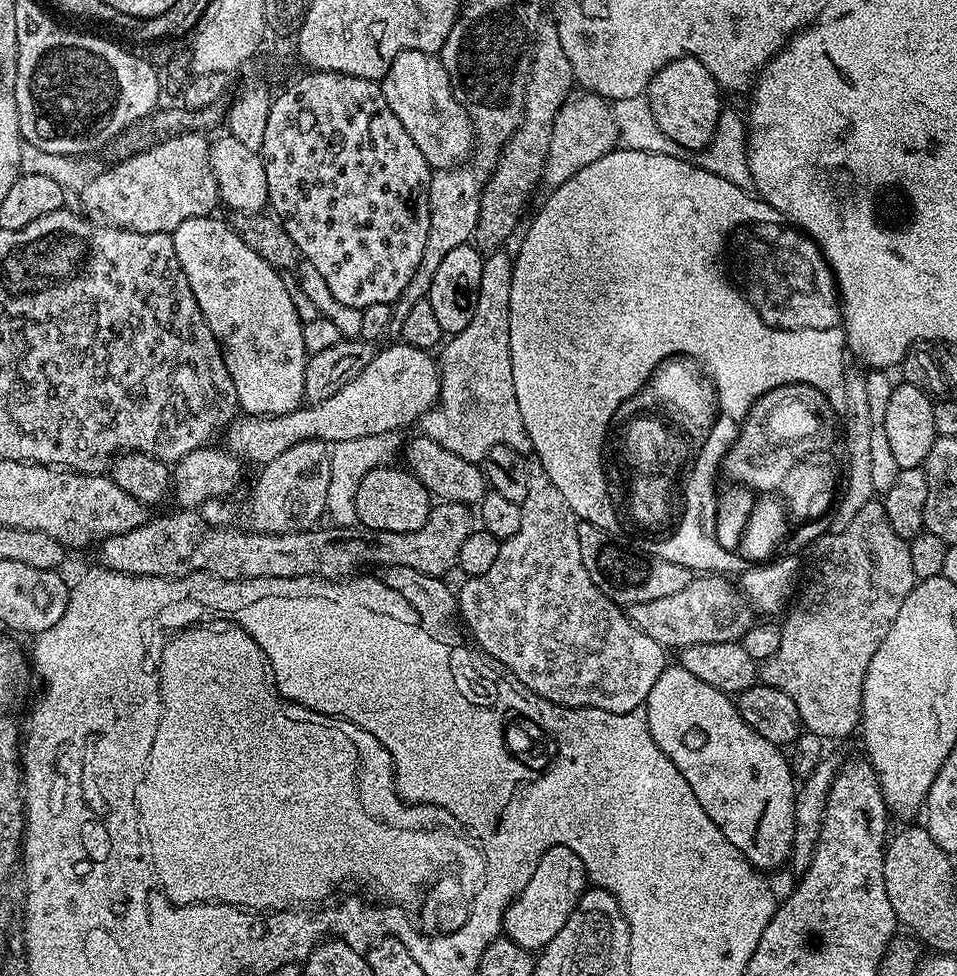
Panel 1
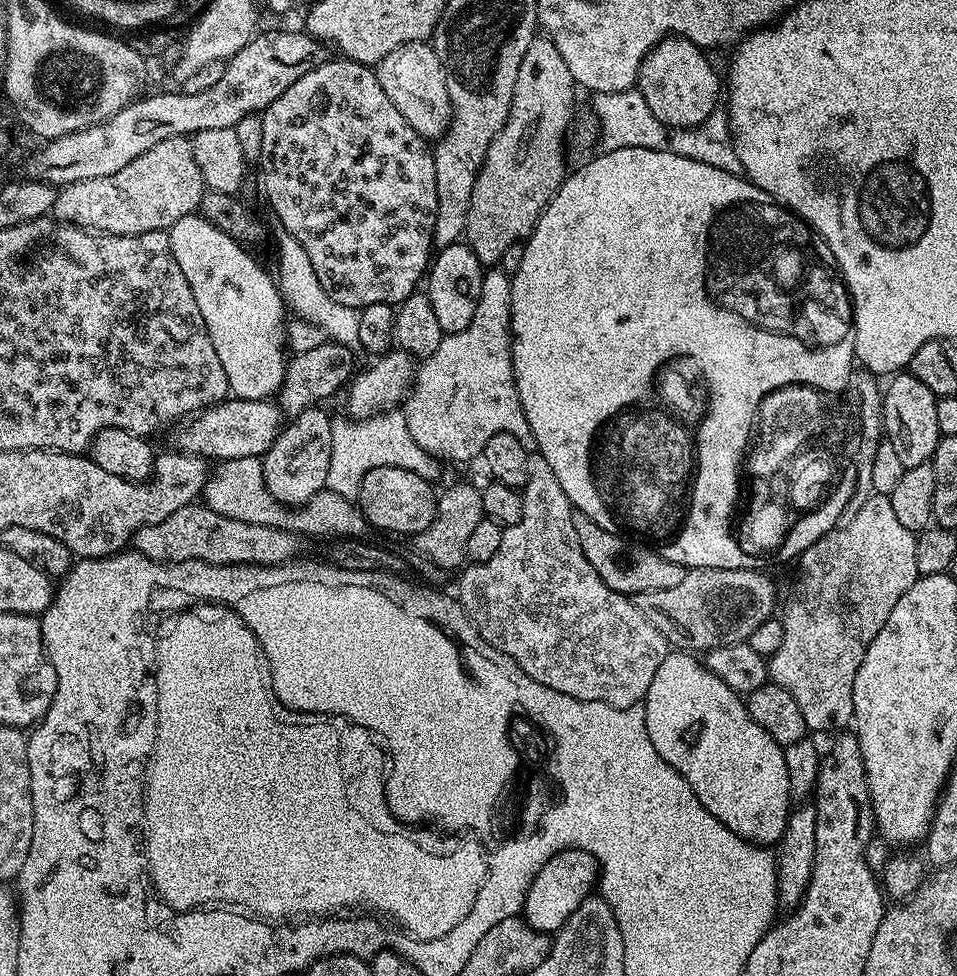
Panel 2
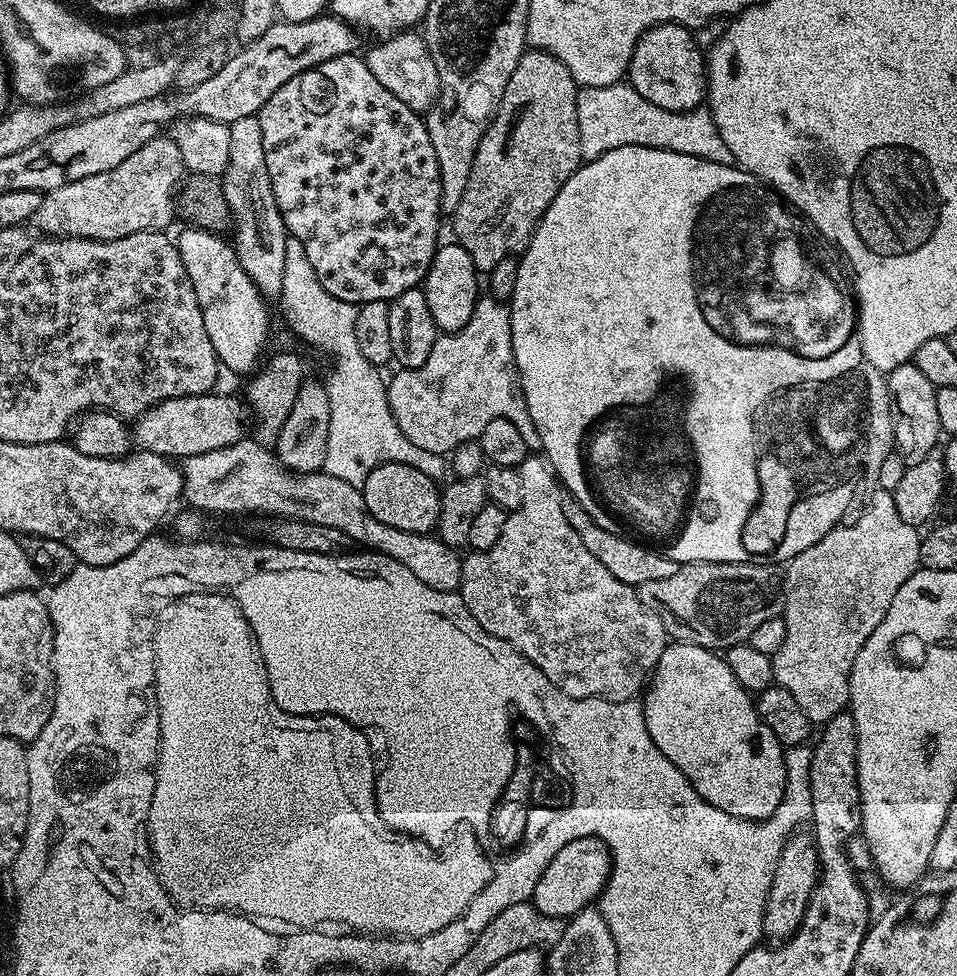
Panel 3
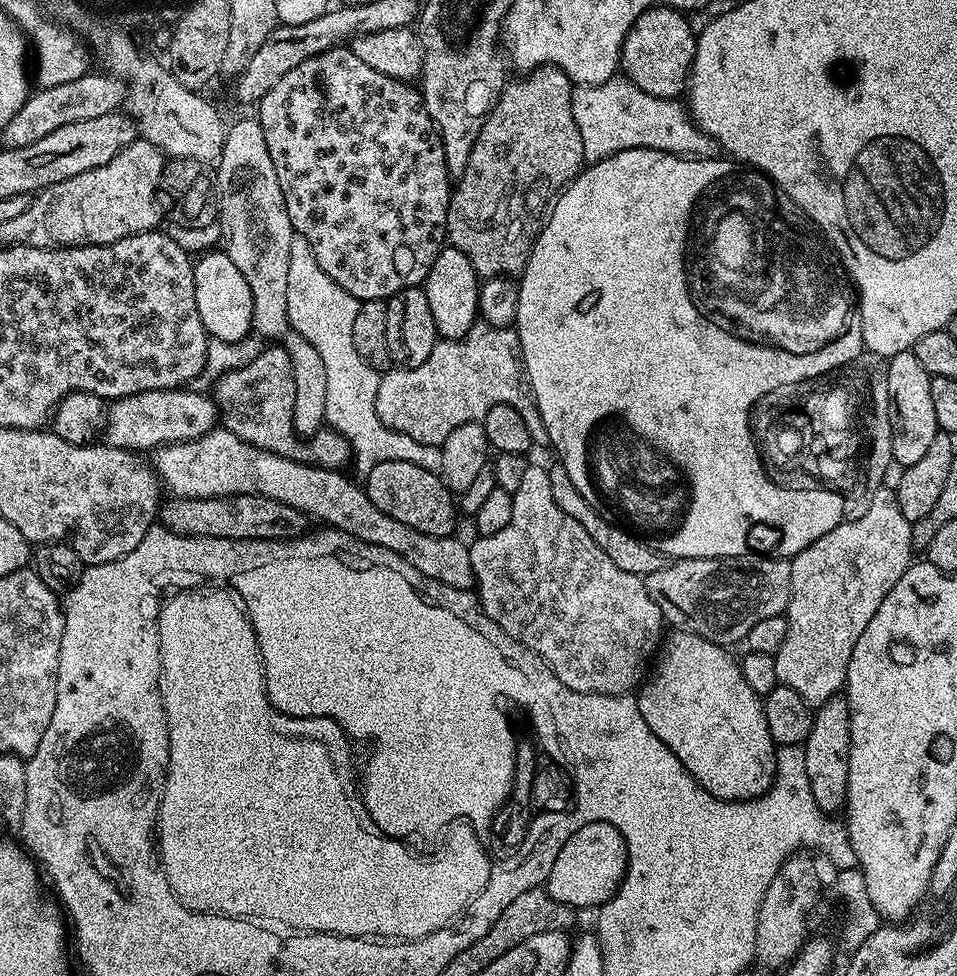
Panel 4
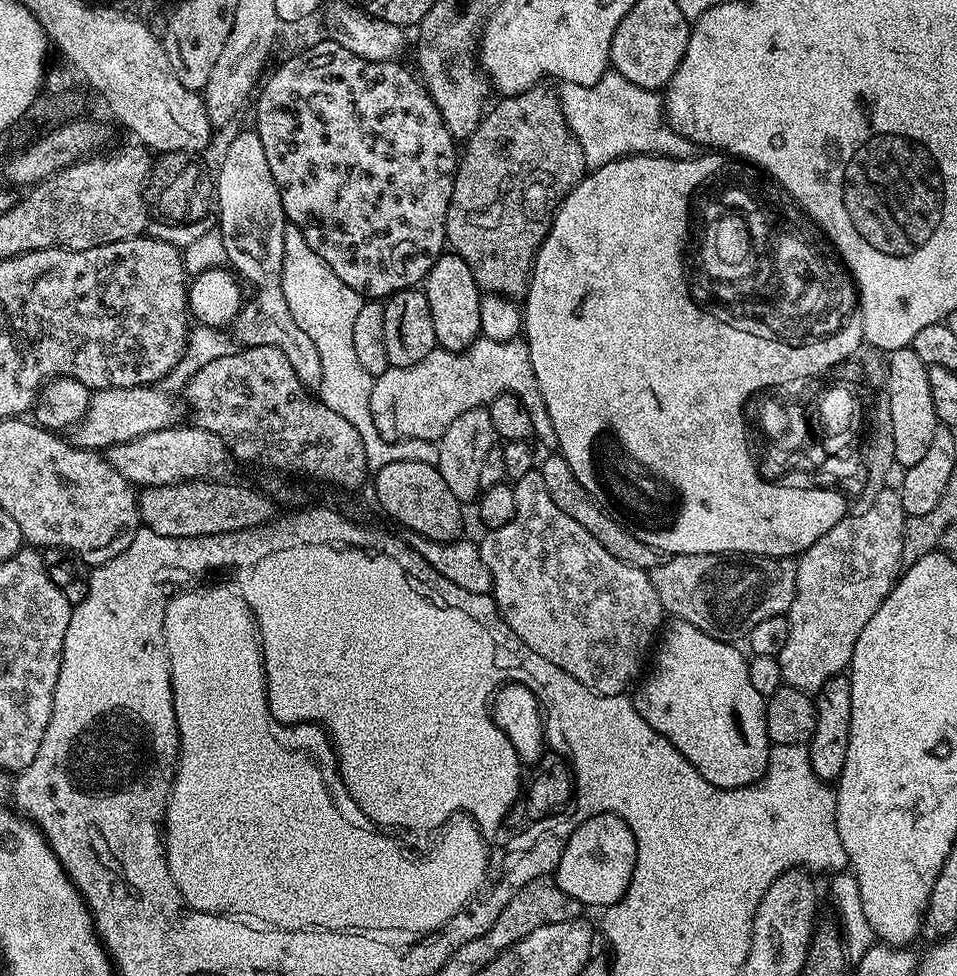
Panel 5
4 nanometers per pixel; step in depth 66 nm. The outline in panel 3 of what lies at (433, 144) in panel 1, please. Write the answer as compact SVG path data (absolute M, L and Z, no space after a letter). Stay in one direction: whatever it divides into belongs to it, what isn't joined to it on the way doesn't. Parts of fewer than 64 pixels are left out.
M416 30L397 32L395 36L376 42L376 45L366 53L370 66L370 74L394 94L394 98L402 98L406 106L418 113L424 114L435 105L440 94L440 79L434 66L434 58L428 53L428 47L423 35Z

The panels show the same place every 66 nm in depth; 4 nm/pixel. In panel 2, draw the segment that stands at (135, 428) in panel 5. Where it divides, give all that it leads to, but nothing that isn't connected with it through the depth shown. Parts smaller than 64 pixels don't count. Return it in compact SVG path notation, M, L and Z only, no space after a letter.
M229 398L211 408L205 408L195 418L181 423L175 429L177 430L175 447L189 454L199 454L209 462L250 458L251 456L263 457L276 441L276 436L279 435L281 429L282 412L271 399Z

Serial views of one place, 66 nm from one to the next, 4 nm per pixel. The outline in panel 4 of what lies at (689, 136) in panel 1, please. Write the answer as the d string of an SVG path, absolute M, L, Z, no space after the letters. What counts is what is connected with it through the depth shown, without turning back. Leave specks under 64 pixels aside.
M651 8L638 17L630 34L626 34L620 51L620 68L646 94L675 100L685 91L696 53L697 33L693 31L693 21L684 16L687 15L675 8Z

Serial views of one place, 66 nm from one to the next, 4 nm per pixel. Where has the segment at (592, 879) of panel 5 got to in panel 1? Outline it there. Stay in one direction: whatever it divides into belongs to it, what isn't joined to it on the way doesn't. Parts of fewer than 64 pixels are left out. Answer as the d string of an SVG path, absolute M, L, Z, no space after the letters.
M566 846L548 848L546 854L542 854L530 882L526 882L526 890L522 890L522 894L518 894L516 901L506 910L503 935L520 947L543 950L554 938L554 934L562 930L566 918L570 918L589 884L582 858L578 858L574 850Z

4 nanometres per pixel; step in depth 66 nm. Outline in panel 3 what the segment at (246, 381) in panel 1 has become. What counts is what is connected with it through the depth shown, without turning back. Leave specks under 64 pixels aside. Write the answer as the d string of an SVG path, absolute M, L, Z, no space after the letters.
M195 226L183 230L180 240L178 236L182 266L186 266L186 274L194 286L216 359L227 371L229 368L232 372L251 373L261 363L260 351L265 351L270 335L265 297L238 262L235 247L229 241L227 244L223 235Z

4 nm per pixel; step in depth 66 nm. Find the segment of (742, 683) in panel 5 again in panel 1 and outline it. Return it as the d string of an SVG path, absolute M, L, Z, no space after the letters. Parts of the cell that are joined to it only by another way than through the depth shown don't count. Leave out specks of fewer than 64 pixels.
M665 666L662 674L658 674L658 682L650 689L646 707L650 734L658 750L662 750L662 754L678 766L682 778L690 782L690 790L694 790L698 806L710 814L710 822L730 838L753 868L769 870L779 864L787 865L794 842L794 798L798 784L789 757L780 753L783 752L781 745L766 742L758 730L750 730L729 693L710 686L710 682L702 682L702 678L694 678L690 670L679 666Z

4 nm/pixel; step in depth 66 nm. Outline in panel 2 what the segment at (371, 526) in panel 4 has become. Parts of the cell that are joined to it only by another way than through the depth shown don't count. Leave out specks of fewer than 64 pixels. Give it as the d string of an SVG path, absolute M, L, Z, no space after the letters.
M261 457L234 458L221 460L211 469L208 481L202 493L203 503L210 510L222 514L231 520L247 524L261 524L271 528L285 528L301 537L340 536L336 538L360 538L370 525L364 519L364 513L351 499L329 490L319 492L299 506L280 504L270 494L264 477L264 461Z

